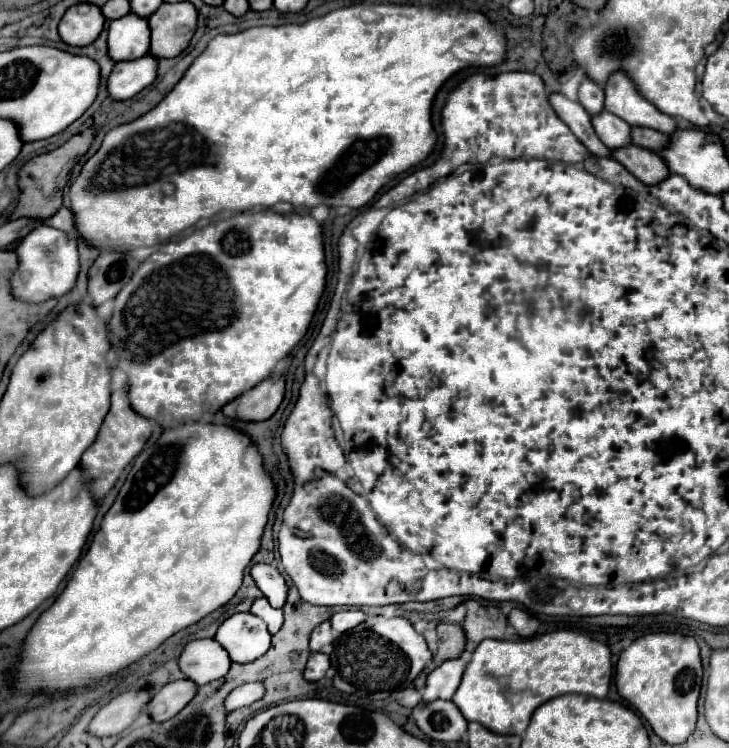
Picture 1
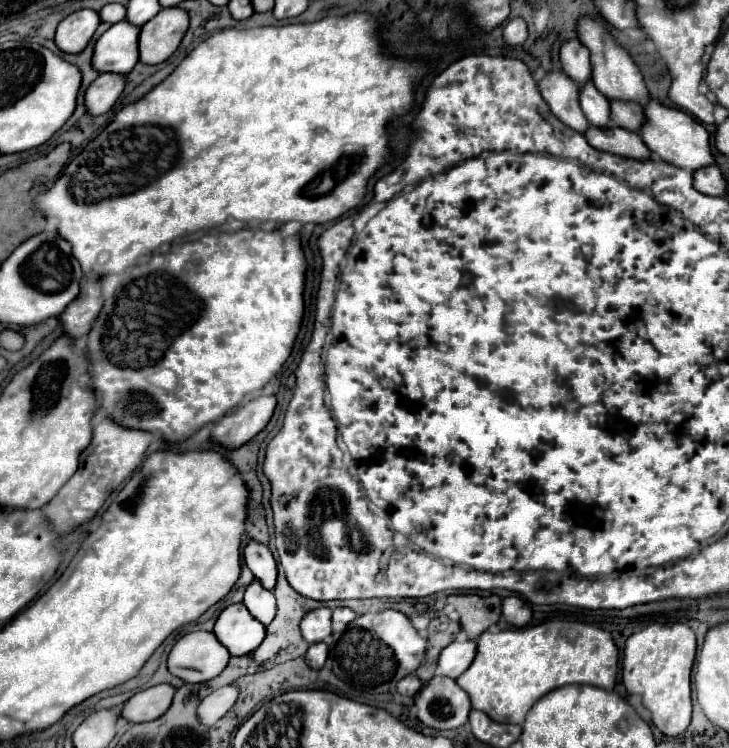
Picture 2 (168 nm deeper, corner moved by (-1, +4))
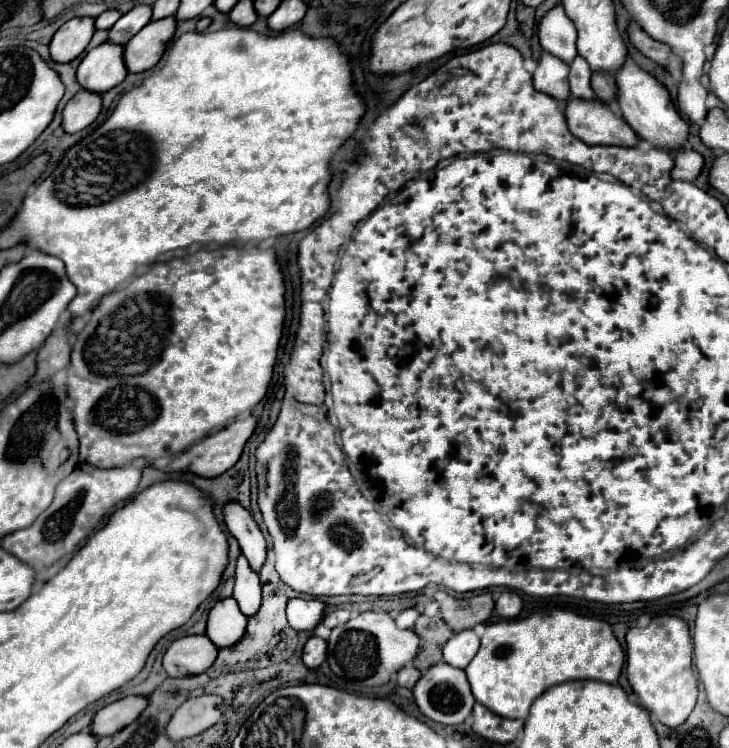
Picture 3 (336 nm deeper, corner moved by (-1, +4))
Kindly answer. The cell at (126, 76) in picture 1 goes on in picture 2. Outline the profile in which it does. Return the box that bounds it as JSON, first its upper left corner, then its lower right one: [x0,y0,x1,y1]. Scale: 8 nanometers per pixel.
[84,74,126,116]

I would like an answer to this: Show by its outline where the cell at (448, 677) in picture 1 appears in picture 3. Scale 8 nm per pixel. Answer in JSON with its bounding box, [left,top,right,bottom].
[442,630,480,668]

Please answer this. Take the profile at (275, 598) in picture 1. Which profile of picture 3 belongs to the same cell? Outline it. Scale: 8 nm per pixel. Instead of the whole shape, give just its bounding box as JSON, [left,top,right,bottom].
[224,504,266,572]

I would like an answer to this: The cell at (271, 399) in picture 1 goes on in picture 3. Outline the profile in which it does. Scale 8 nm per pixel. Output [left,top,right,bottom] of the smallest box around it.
[170,416,256,476]

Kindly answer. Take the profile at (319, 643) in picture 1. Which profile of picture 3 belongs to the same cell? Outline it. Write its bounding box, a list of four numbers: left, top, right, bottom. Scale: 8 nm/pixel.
[286,598,324,632]

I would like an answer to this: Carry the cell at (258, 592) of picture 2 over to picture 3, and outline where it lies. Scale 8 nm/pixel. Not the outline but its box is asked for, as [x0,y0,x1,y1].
[234,556,262,616]

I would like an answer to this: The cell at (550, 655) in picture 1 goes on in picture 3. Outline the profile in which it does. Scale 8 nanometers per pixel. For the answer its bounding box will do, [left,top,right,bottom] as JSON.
[464,610,625,720]

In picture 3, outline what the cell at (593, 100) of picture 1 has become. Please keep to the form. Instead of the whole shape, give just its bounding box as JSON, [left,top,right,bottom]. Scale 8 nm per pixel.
[538,6,576,64]

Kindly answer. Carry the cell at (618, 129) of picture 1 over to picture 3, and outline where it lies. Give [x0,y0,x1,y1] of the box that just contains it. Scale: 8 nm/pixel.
[570,56,594,100]

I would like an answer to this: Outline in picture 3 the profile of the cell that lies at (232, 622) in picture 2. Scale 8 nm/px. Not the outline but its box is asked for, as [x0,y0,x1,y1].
[206,598,248,648]

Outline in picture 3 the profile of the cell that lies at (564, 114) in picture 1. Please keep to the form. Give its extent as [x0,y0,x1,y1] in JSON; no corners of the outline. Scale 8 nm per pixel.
[534,52,570,106]

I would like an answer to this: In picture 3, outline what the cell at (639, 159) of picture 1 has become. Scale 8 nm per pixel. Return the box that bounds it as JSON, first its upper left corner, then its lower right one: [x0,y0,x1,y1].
[566,100,640,146]

